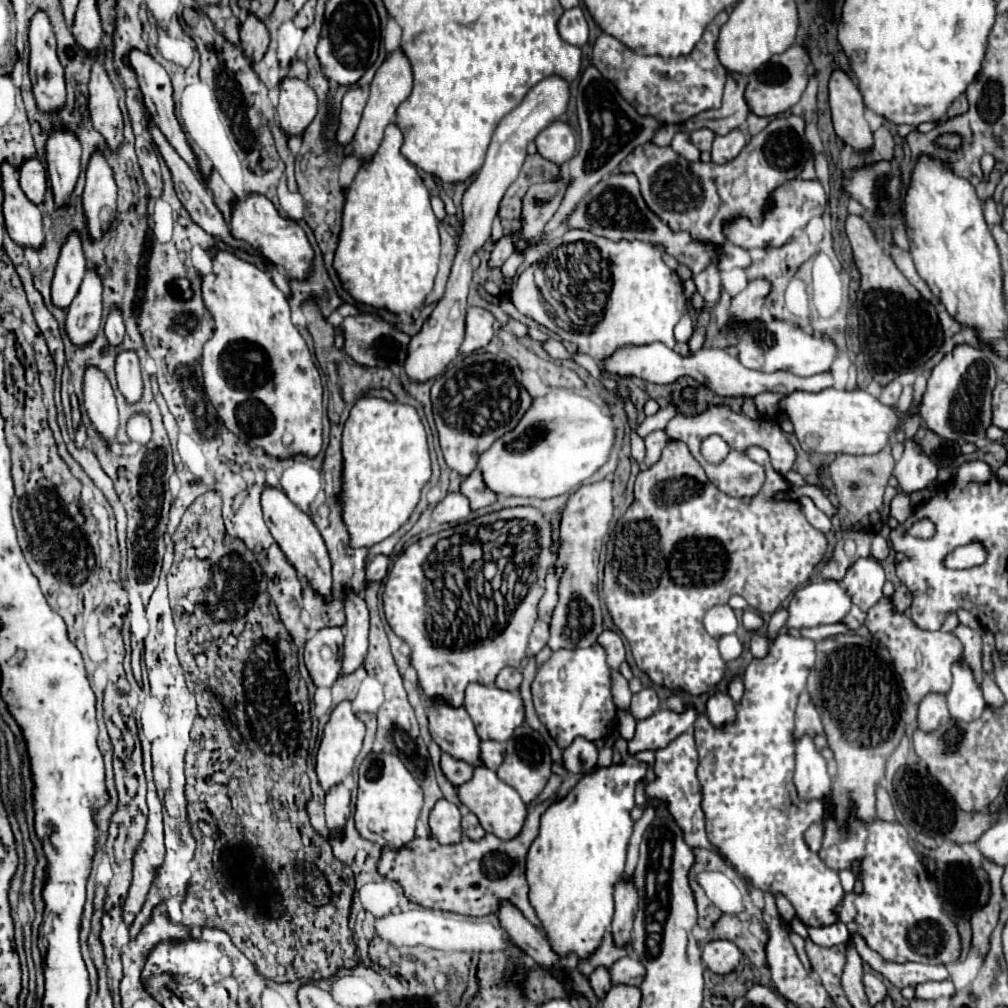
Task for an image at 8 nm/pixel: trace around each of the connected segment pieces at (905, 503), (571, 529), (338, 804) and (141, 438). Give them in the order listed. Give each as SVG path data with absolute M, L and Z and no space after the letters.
M905 493L898 494L891 502L890 514L896 518L899 524L905 522L911 514L909 495L905 495Z
M611 480L585 484L569 496L563 508L563 518L559 524L559 548L555 558L555 564L563 570L563 576L559 580L559 602L553 612L551 636L549 636L549 646L553 650L587 648L597 640L599 632L603 630L601 606L597 598L597 564L599 564L597 546L607 534L609 520L613 514L611 488L613 488Z
M341 782L335 784L327 792L325 816L327 816L327 826L329 828L341 828L341 826L345 826L345 822L349 818L349 802L351 802L351 792Z
M143 412L133 414L127 422L127 434L133 442L147 444L149 438L151 438L151 422L149 422L147 414L143 414Z

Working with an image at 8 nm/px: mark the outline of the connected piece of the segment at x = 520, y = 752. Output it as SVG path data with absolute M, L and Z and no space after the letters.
M521 726L515 730L513 738L507 742L507 750L505 750L505 760L497 770L497 776L509 784L511 788L515 788L521 796L521 800L525 804L533 802L545 788L549 776L551 776L551 756L549 756L549 748L543 742L541 734L531 730L529 726Z

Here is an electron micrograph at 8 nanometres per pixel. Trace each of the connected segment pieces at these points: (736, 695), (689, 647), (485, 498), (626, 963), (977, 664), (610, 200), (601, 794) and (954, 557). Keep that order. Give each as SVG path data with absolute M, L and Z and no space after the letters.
M735 674L731 680L729 680L729 696L739 702L739 698L743 696L743 682L741 682L741 676Z
M677 440L665 446L655 466L637 476L635 500L613 530L603 594L615 626L629 640L637 666L649 674L653 684L681 688L691 694L713 690L725 674L725 662L719 656L717 640L701 624L705 612L717 604L727 604L733 594L739 594L757 612L773 614L793 588L809 580L825 552L827 540L823 532L807 522L795 500L771 500L775 492L787 488L787 480L769 466L767 480L751 502L731 498L709 482L701 464Z
M475 470L471 472L471 476L467 476L463 482L461 482L461 494L465 494L469 500L471 500L471 508L473 510L479 510L479 508L485 508L485 506L491 506L499 500L499 496L487 488L487 484L483 482L483 476L481 476L481 470Z
M625 956L623 960L617 960L611 966L611 978L613 978L613 984L641 986L641 982L645 978L645 968L637 958Z
M959 624L953 630L953 634L963 642L967 660L971 660L971 668L975 668L975 676L979 676L979 682L981 682L981 634L963 624Z
M611 174L609 178L603 178L599 184L595 184L595 188L591 188L591 192L581 200L581 204L569 218L569 228L583 228L611 240L659 242L671 256L675 256L681 264L687 264L695 274L699 274L707 266L707 260L711 260L711 256L719 256L721 270L751 266L749 252L731 242L723 244L723 248L703 248L703 244L691 244L691 236L687 236L687 232L671 232L643 202L635 176Z
M623 738L615 746L621 754L621 764L585 772L565 798L551 804L541 816L539 836L527 854L529 902L547 932L551 948L559 956L567 956L569 952L577 954L579 958L591 956L613 918L613 884L619 880L619 876L623 876L627 844L633 834L631 810L635 808L635 786L647 772L643 762L637 762L631 754L627 754L627 742Z
M973 540L965 546L959 546L955 548L955 552L951 552L951 556L947 556L945 564L949 568L975 568L975 566L981 566L983 562L987 560L987 548L983 542L979 540Z

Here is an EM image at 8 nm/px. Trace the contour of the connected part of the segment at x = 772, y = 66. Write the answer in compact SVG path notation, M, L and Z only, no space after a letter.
M793 44L789 50L775 54L767 64L763 64L757 72L749 76L745 96L747 96L751 110L759 116L773 116L797 104L807 86L807 78L809 78L807 66L809 64L811 64L811 54L803 44Z

